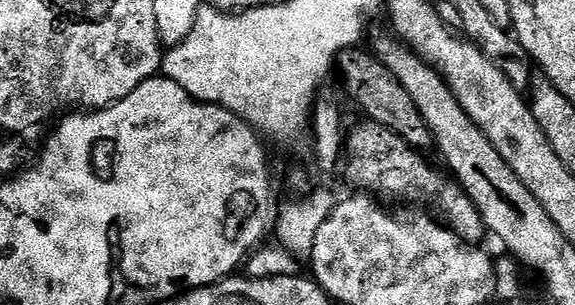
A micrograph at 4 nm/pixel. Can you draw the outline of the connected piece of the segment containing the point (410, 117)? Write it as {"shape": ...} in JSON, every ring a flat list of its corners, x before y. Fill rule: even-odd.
{"shape":[[361,47,347,48,346,51,339,53,336,61,337,71,342,71,346,92,354,99,355,106,366,115,363,117,369,123,392,130,392,134,404,138,408,146,419,150,433,149,435,145,432,130,428,128,428,122,424,122,416,102,412,102,411,96,408,95,408,90,404,90,404,86,396,82,392,70,388,70,388,66,380,63,373,51,362,51]]}

